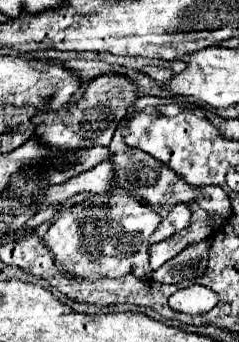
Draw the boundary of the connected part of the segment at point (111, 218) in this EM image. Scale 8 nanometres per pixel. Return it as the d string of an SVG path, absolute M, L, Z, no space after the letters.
M105 193L105 195L91 195L83 203L77 203L69 209L65 209L47 229L43 235L43 245L53 253L53 259L57 267L63 267L63 273L75 279L89 279L97 281L103 277L123 277L123 275L135 275L141 281L151 279L151 265L149 265L149 237L161 223L161 215L157 209L151 209L151 205L139 203L131 195L119 195L119 193Z

